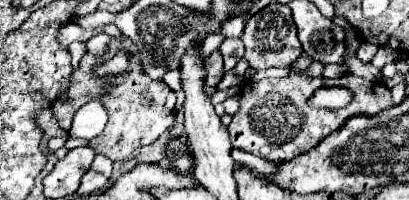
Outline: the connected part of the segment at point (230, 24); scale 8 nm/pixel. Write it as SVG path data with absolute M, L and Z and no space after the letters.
M233 16L231 20L227 20L221 28L221 34L225 38L240 37L245 27L245 20L242 16Z

